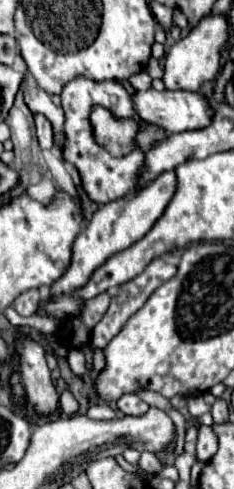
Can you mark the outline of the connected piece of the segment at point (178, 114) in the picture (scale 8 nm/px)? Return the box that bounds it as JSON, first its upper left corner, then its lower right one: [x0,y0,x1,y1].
[133,88,215,134]

